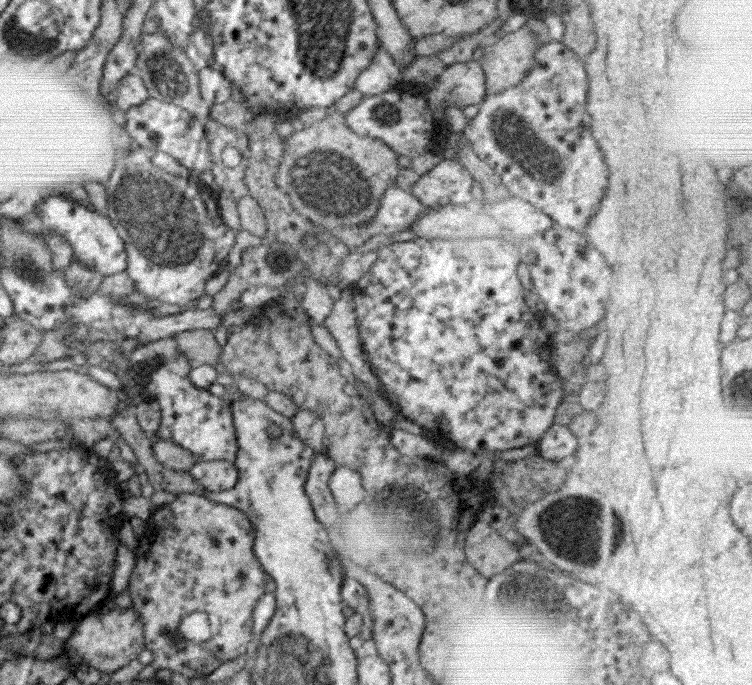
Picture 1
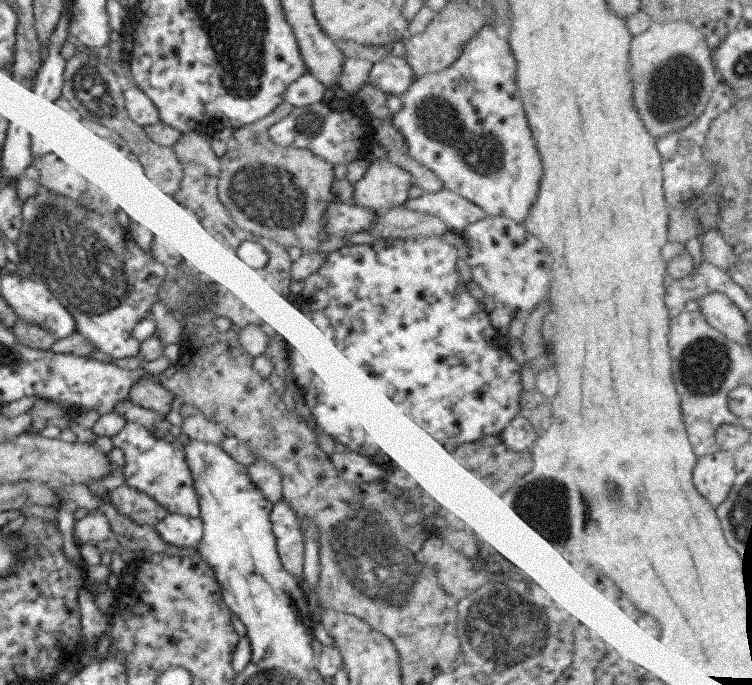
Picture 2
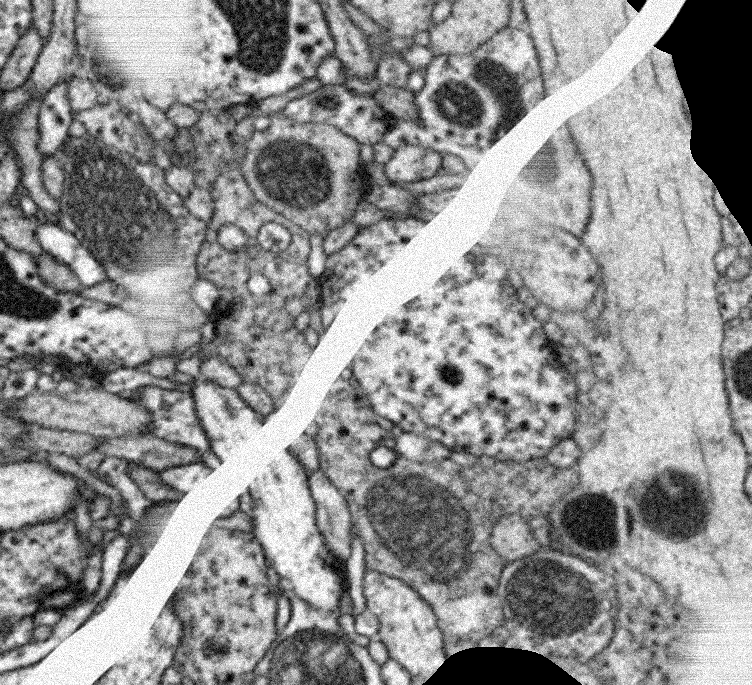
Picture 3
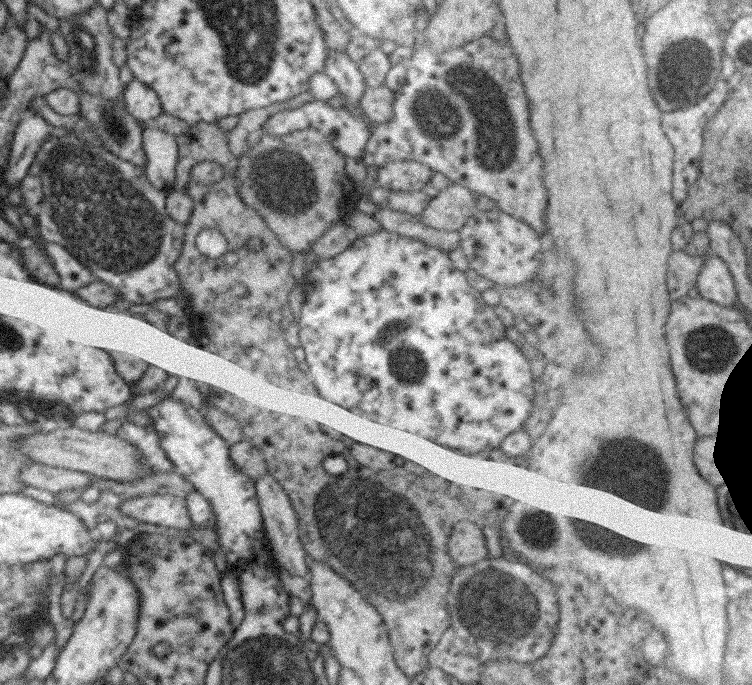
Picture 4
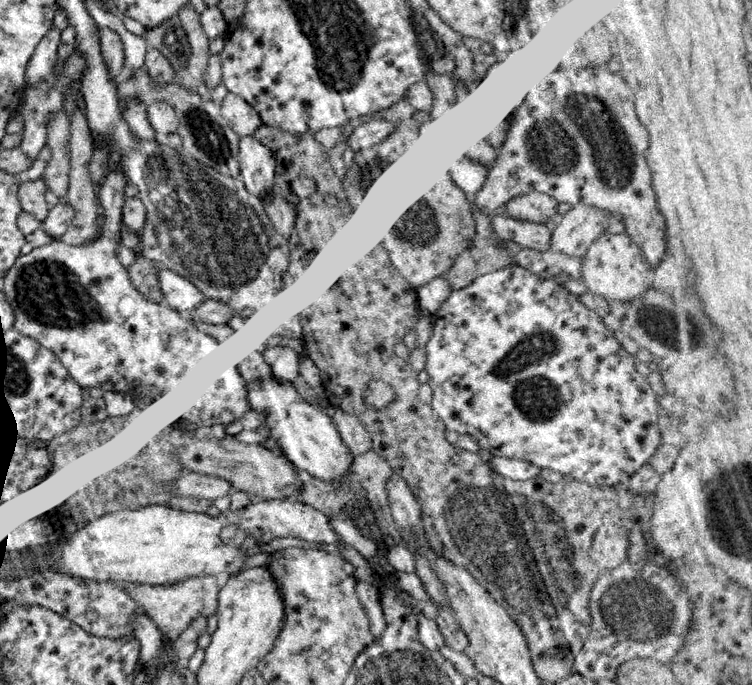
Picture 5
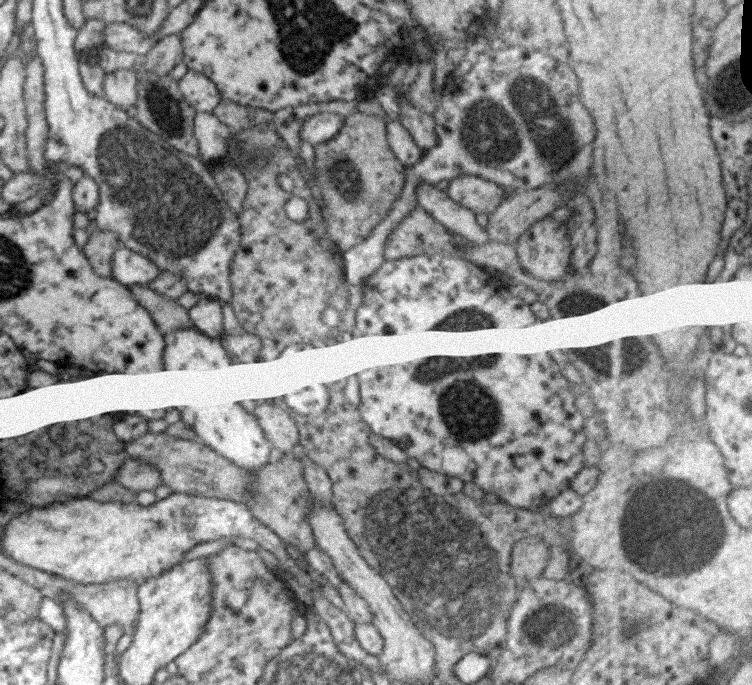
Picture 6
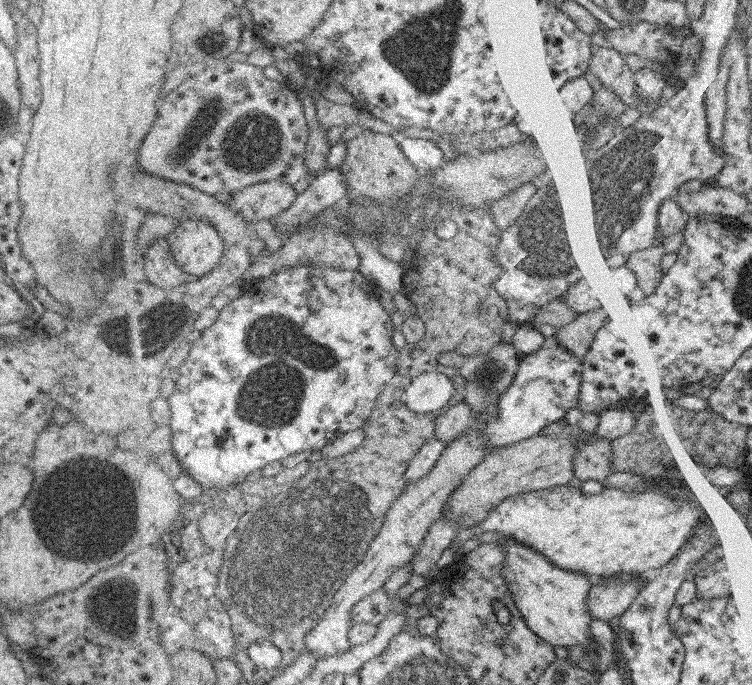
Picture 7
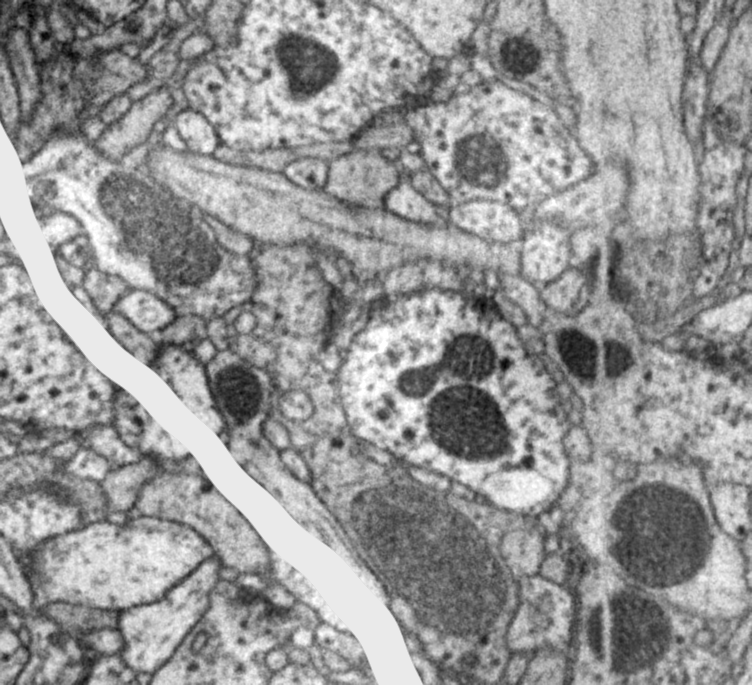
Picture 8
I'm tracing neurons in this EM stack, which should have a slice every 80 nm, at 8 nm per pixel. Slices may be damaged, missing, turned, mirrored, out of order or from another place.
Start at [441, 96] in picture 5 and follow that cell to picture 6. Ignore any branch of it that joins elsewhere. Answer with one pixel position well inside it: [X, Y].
[421, 128]

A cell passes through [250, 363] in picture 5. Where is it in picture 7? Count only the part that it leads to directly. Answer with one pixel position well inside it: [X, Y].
[576, 338]

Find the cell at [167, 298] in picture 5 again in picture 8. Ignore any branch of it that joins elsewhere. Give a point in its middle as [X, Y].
[147, 314]

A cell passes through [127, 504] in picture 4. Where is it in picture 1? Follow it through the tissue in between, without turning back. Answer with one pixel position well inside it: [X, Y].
[217, 476]

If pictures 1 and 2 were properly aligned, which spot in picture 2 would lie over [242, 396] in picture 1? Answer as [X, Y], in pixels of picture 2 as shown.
[200, 444]

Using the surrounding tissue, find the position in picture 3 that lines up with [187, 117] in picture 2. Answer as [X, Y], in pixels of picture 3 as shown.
[206, 94]

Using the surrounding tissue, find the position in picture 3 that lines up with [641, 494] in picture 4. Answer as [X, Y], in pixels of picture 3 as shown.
[692, 515]

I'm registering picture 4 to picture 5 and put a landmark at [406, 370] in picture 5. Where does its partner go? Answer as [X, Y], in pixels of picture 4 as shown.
[283, 339]

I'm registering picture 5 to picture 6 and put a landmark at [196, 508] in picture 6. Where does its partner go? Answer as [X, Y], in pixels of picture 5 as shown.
[273, 513]

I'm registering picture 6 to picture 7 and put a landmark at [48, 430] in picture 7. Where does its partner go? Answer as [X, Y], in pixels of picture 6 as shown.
[709, 452]

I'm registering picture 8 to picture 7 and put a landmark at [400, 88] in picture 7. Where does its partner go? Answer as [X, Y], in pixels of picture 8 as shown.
[327, 104]

